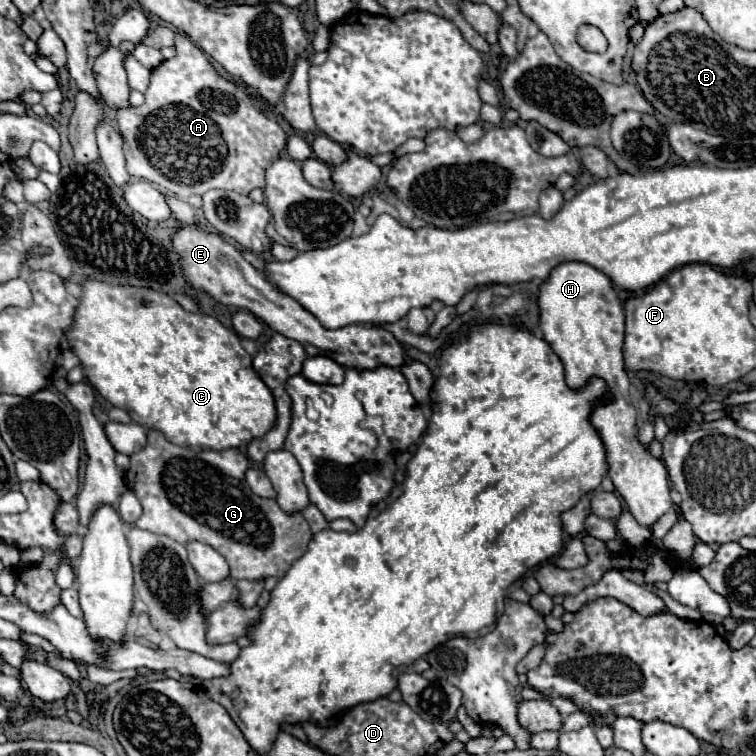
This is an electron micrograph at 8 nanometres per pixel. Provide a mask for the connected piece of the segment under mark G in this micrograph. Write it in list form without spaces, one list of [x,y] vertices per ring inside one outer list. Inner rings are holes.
[[[149,431],[145,449],[131,455],[131,467],[127,471],[127,485],[143,505],[143,513],[135,521],[135,525],[139,529],[167,535],[177,543],[201,541],[211,545],[227,559],[233,579],[251,581],[259,581],[265,577],[281,579],[291,567],[291,563],[307,551],[307,545],[313,539],[313,535],[301,513],[287,515],[279,509],[275,499],[263,499],[255,493],[247,493],[251,491],[249,485],[245,483],[245,471],[249,469],[249,465],[251,465],[249,459],[239,449],[197,453],[191,451],[189,447],[169,443],[161,431]]]

